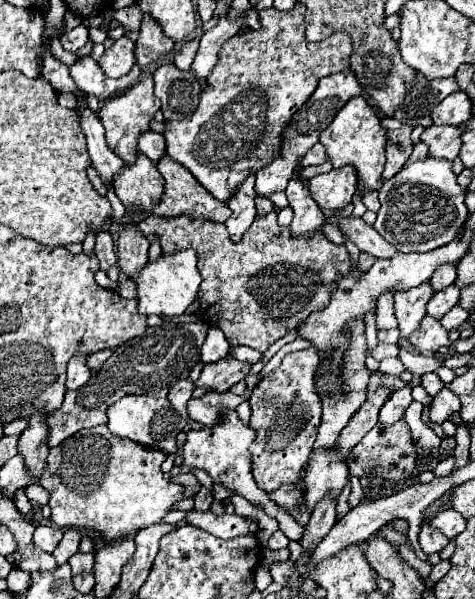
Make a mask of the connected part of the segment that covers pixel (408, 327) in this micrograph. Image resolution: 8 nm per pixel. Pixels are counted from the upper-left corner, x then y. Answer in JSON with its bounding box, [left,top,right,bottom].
[393,282,433,338]

